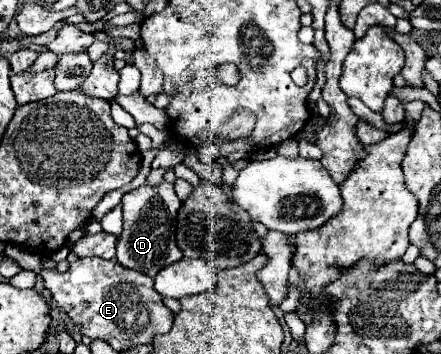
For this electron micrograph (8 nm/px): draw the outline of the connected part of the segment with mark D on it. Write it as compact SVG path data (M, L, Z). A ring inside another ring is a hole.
M164 182L154 188L150 184L144 184L124 194L122 206L124 206L124 232L118 238L116 246L116 260L122 266L144 272L154 278L162 268L182 258L182 252L176 246L176 216L182 202L178 200L172 184Z

